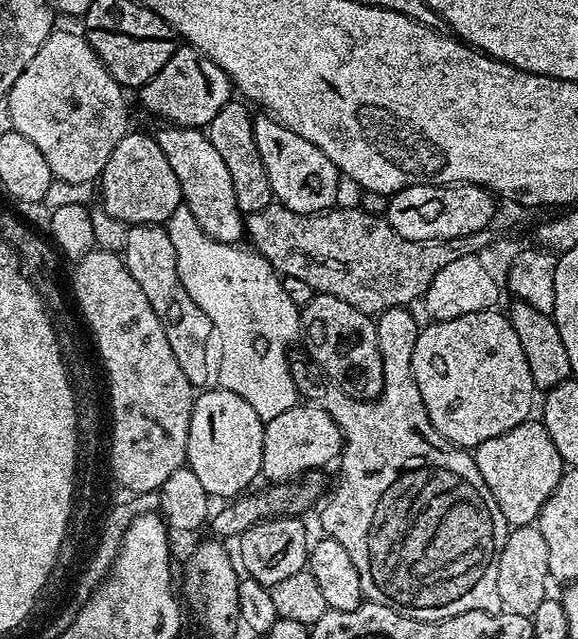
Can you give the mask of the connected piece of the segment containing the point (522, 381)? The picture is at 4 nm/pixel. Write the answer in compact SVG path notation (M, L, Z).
M499 308L474 311L470 315L458 315L458 319L432 321L420 330L414 343L414 383L422 391L422 403L430 415L430 423L450 443L459 449L474 451L486 439L494 435L506 435L514 427L533 416L532 400L538 397L534 379L530 375L530 363L522 351L522 342L510 323L507 312Z

